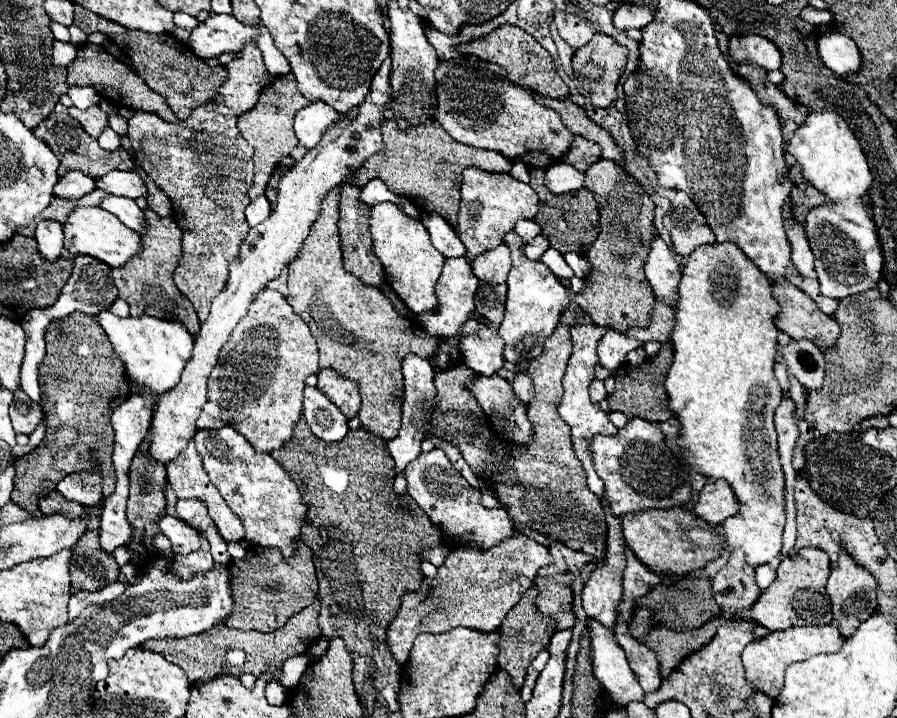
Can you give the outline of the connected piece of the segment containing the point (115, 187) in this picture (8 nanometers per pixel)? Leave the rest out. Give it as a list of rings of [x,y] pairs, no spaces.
[[[133,170],[129,172],[109,172],[105,176],[95,180],[95,188],[105,190],[109,194],[127,196],[127,198],[147,198],[147,188],[141,176]]]

